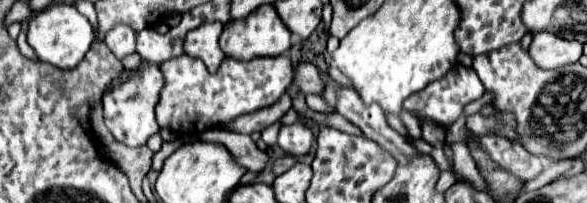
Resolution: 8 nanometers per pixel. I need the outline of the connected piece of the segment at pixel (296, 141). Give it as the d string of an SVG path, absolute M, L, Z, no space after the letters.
M294 123L288 127L282 127L278 133L278 145L284 153L292 155L292 157L302 157L312 149L312 131L302 125L302 123Z

